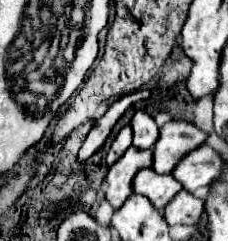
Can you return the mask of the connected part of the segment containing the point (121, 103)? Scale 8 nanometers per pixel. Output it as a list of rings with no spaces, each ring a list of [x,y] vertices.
[[[136,90],[132,94],[126,94],[122,98],[118,98],[114,104],[110,104],[110,108],[106,110],[106,114],[102,114],[100,118],[94,120],[92,124],[92,130],[88,132],[84,144],[80,146],[78,150],[78,162],[86,162],[96,150],[102,148],[102,144],[106,142],[112,126],[118,122],[118,118],[132,106],[136,104],[138,100],[144,100],[144,98],[150,98],[150,90]]]

